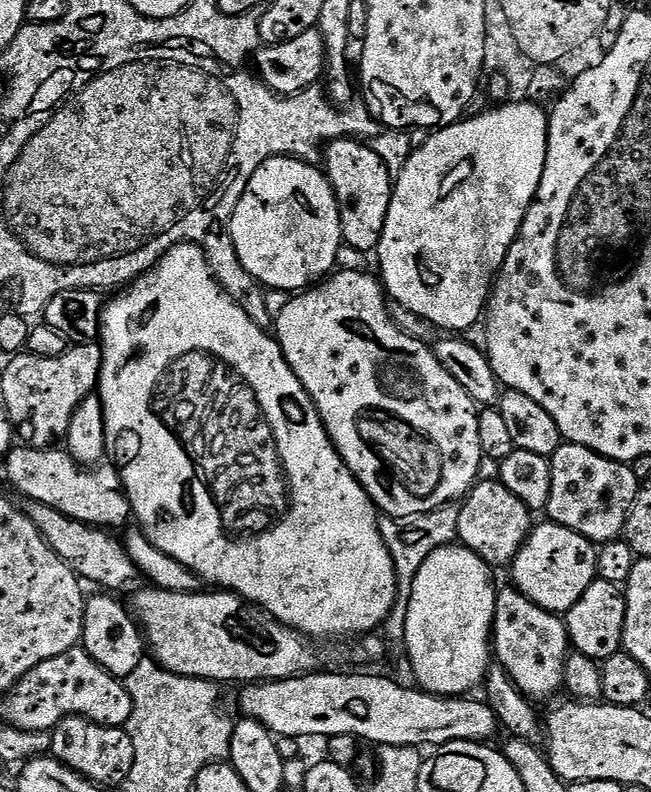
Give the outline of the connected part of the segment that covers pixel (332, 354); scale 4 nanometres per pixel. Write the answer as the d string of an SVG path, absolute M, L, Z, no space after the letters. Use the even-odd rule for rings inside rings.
M340 270L331 278L293 295L282 314L274 318L274 339L280 343L280 349L290 370L294 370L298 382L302 382L302 386L310 394L336 452L344 459L344 466L356 477L365 495L379 511L381 508L386 515L393 516L394 521L401 522L407 516L426 514L453 503L457 498L467 496L473 484L477 483L479 466L485 458L480 437L480 412L476 401L470 394L466 394L464 387L454 382L450 374L446 374L445 368L438 362L435 351L429 345L427 348L423 339L404 332L392 321L389 305L384 305L386 293L379 279L375 275L367 276L366 273L364 270Z

